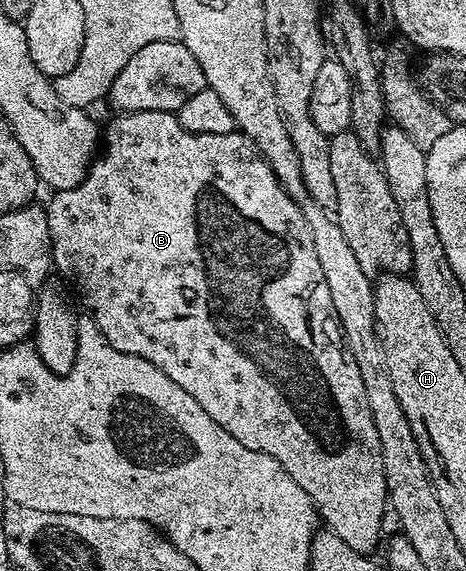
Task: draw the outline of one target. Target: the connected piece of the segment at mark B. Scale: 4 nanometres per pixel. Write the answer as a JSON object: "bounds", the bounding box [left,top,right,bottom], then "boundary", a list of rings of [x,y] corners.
{"bounds":[47,111,387,555],"boundary":[[[163,111],[118,112],[116,116],[117,118],[106,129],[104,126],[103,148],[93,164],[89,166],[85,178],[75,187],[56,190],[52,194],[53,198],[50,199],[49,205],[47,204],[49,234],[53,248],[52,268],[56,272],[58,269],[62,273],[58,274],[76,292],[77,289],[81,292],[81,297],[85,300],[86,307],[89,308],[86,309],[88,316],[93,318],[93,322],[97,324],[99,331],[103,331],[107,343],[111,343],[111,347],[115,347],[115,351],[133,353],[137,357],[155,363],[168,377],[175,379],[175,383],[179,383],[179,387],[183,387],[183,391],[187,391],[187,395],[191,395],[191,399],[195,399],[195,403],[199,403],[199,407],[203,407],[203,411],[207,411],[207,415],[211,415],[211,419],[215,419],[215,423],[219,423],[219,427],[223,427],[223,431],[235,435],[235,439],[239,439],[239,443],[243,443],[243,447],[251,447],[251,451],[259,451],[274,457],[283,467],[283,471],[287,471],[287,475],[291,475],[295,479],[295,483],[299,483],[299,487],[303,487],[303,491],[309,493],[310,499],[313,500],[313,506],[317,508],[318,518],[324,524],[326,521],[329,524],[326,526],[335,535],[339,535],[339,539],[343,539],[343,543],[347,543],[347,547],[351,547],[351,551],[359,551],[366,555],[372,554],[374,552],[372,549],[376,547],[377,540],[381,537],[381,524],[385,521],[385,509],[387,513],[385,468],[383,467],[383,451],[379,443],[379,431],[375,431],[375,419],[371,419],[371,407],[367,404],[367,390],[363,388],[363,378],[359,375],[359,367],[355,367],[355,359],[351,359],[351,351],[345,347],[345,335],[341,332],[341,324],[337,322],[335,303],[331,303],[331,290],[327,287],[323,267],[319,264],[319,255],[315,255],[315,243],[311,239],[311,231],[307,227],[305,216],[301,213],[300,204],[290,197],[289,192],[279,183],[275,171],[271,171],[271,167],[265,162],[264,157],[257,152],[257,148],[240,131],[224,133],[223,135],[192,133],[180,125],[176,113],[164,113]]]}

